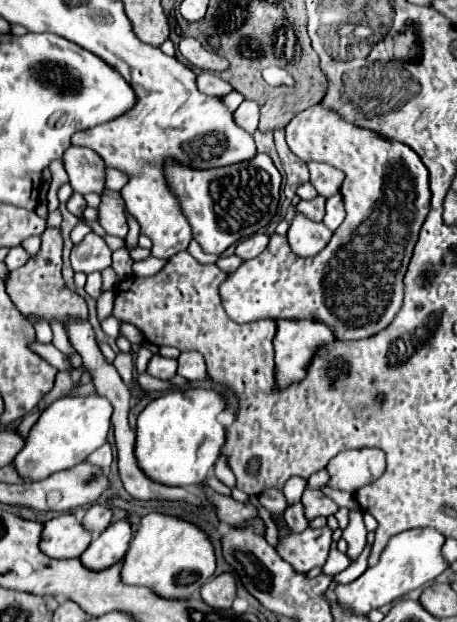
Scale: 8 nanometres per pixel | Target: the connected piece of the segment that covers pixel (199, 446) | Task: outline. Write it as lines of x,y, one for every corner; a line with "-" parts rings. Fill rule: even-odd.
175,389
153,399
137,419
135,455
139,467
147,477
163,485
187,487
203,483
227,439
227,429
217,421
223,409
223,397
211,389
195,389
191,393

